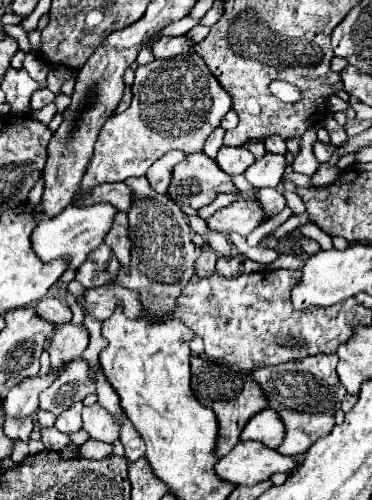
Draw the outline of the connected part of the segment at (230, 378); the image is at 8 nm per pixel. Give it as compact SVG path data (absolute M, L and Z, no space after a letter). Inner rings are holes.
M191 355L191 389L195 399L217 415L219 433L217 433L215 455L219 459L239 443L239 435L247 419L251 419L251 415L267 407L267 399L263 399L263 391L259 391L259 385L251 379L247 371L235 371L227 365L221 365L197 355Z

